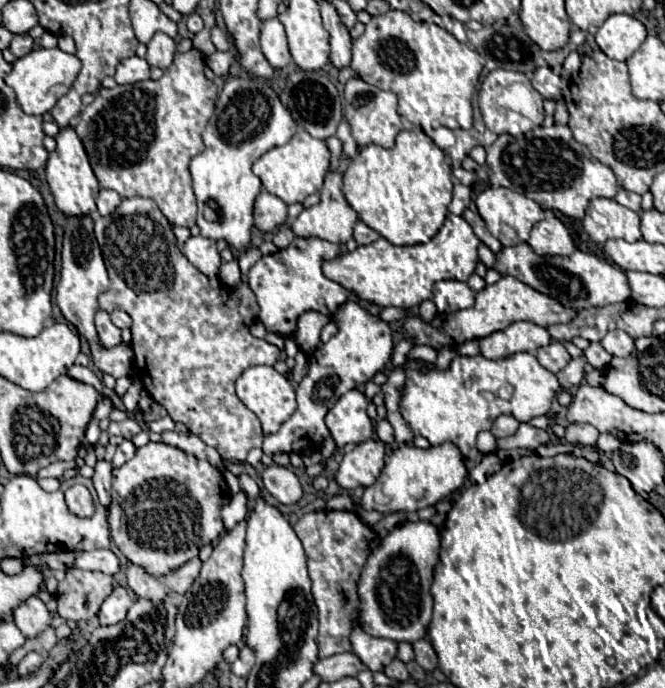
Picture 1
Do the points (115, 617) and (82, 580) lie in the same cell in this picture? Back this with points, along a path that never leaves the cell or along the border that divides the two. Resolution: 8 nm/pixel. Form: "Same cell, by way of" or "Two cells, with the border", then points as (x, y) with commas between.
Two cells, with the border (96, 619), (105, 597), (112, 591), (112, 584), (116, 580)

